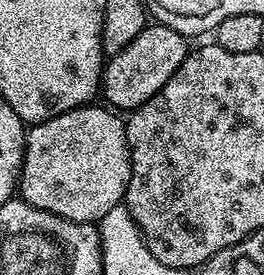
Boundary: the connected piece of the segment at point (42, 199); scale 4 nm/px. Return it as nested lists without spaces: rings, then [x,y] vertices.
[[[99,103],[83,105],[48,121],[34,122],[26,134],[17,186],[22,200],[67,221],[88,223],[97,223],[113,207],[124,204],[131,174],[131,152],[127,126],[118,112]]]

